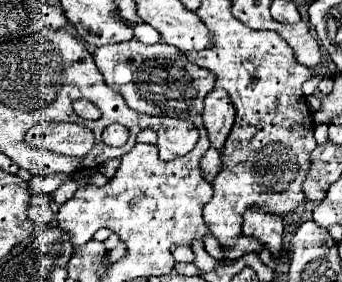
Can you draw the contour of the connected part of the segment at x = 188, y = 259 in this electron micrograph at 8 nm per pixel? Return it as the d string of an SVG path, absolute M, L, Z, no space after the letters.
M174 245L174 249L170 249L170 251L174 255L174 261L178 261L178 263L192 263L192 259L194 259L192 249L186 245Z

